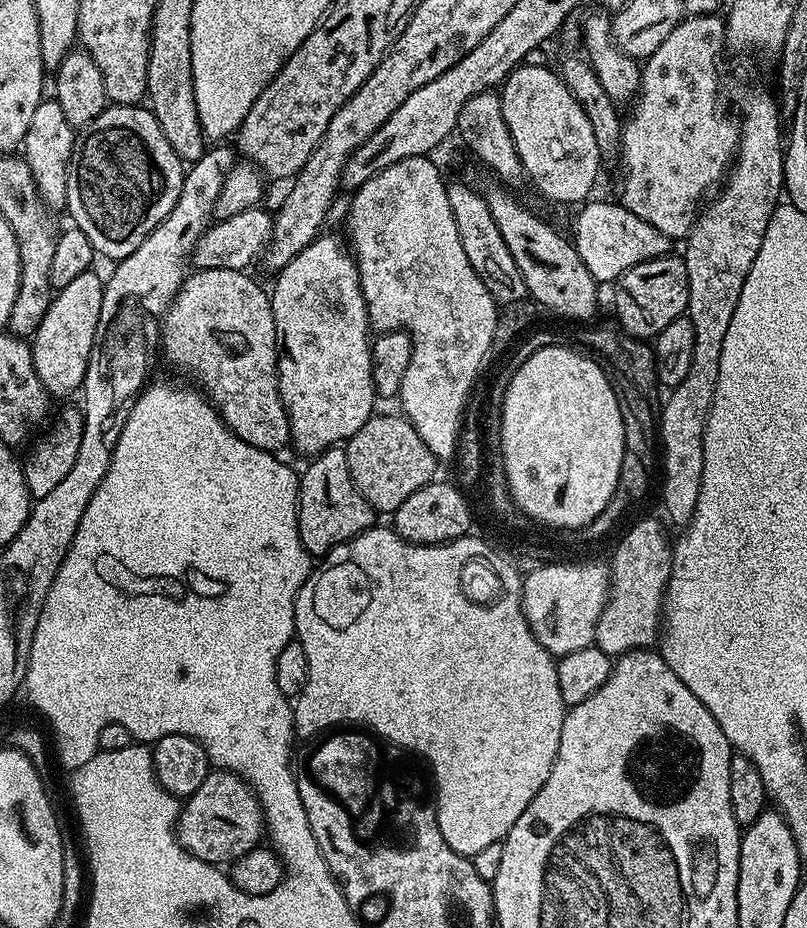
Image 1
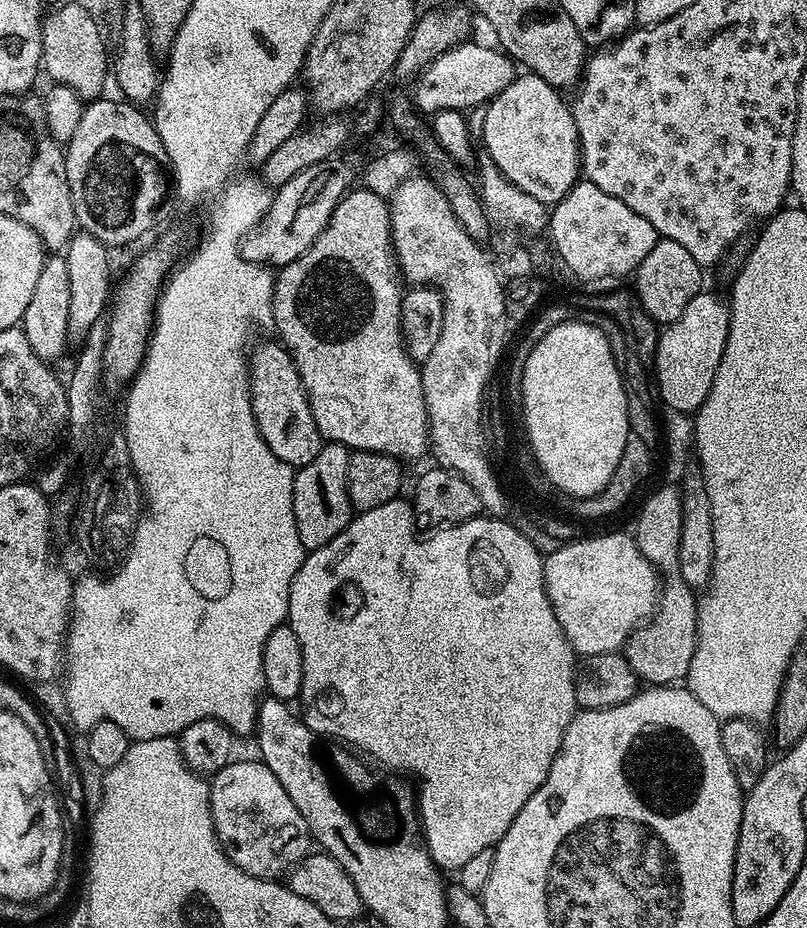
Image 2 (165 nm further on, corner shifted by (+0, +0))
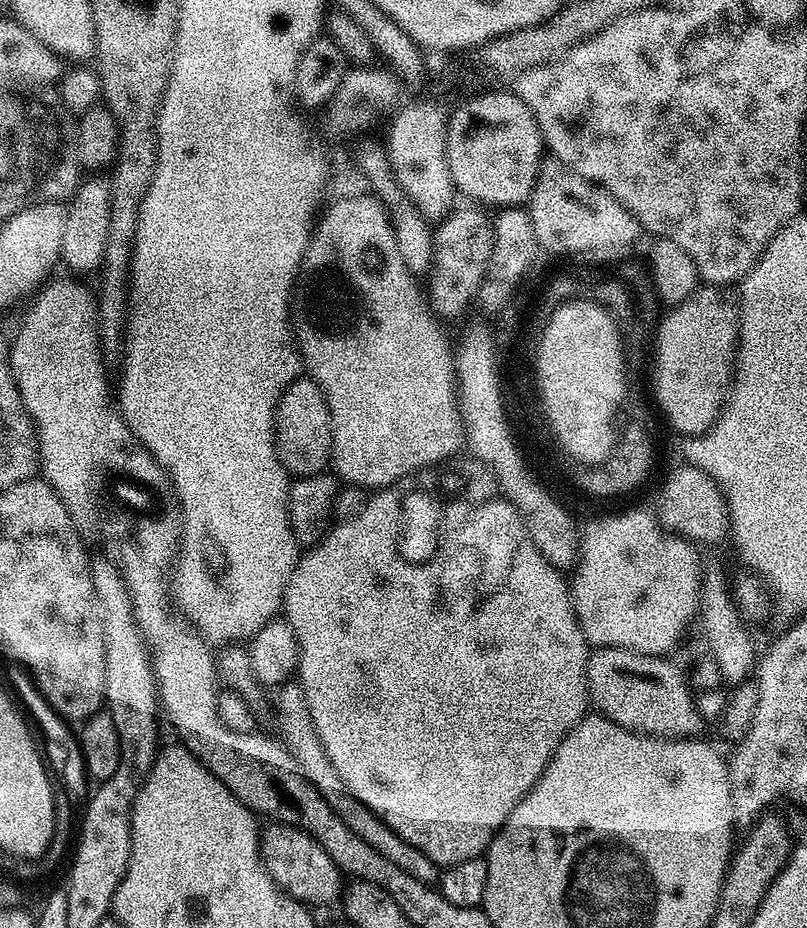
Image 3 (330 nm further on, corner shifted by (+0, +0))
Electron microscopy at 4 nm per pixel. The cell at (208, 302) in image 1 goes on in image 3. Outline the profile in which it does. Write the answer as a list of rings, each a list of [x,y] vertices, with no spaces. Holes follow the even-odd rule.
[[[297,378],[280,395],[276,407],[276,453],[292,478],[313,476],[329,467],[332,458],[332,423],[328,403],[311,378]]]

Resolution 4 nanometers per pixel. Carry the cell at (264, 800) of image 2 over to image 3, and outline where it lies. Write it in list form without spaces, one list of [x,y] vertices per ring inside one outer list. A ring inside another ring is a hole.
[[[272,822],[262,832],[260,857],[264,859],[264,868],[270,878],[282,888],[286,895],[293,896],[305,906],[312,904],[332,904],[341,899],[342,873],[326,850],[314,837],[308,836],[301,828],[292,828],[289,824]]]

